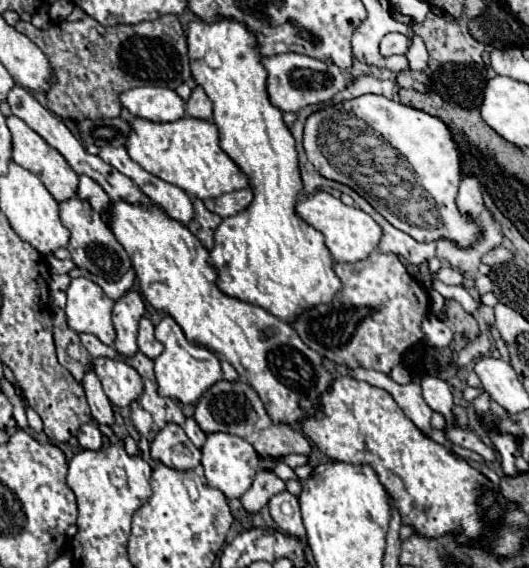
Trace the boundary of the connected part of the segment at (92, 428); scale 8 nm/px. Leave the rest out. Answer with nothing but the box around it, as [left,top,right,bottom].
[76,423,102,451]

